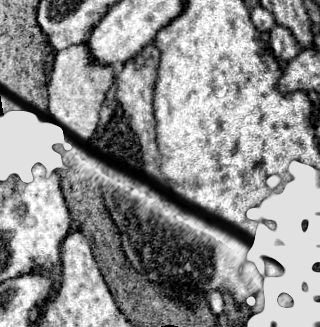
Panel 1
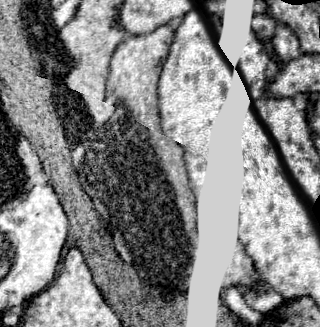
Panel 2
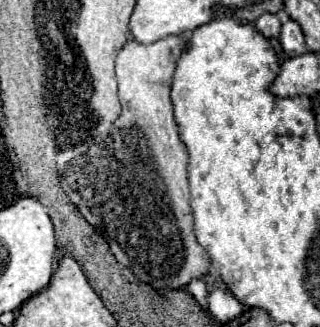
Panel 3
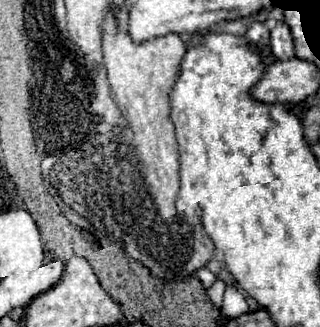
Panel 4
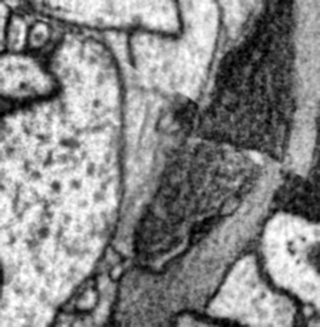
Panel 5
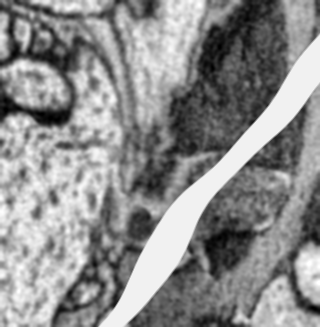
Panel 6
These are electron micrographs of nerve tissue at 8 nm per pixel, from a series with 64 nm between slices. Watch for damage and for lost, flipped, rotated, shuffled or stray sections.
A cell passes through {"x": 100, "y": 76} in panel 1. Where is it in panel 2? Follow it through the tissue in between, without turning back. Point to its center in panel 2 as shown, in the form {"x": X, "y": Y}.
{"x": 91, "y": 39}

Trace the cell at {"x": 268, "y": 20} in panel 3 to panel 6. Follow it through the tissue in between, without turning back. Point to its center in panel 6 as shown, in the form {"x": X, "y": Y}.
{"x": 42, "y": 41}

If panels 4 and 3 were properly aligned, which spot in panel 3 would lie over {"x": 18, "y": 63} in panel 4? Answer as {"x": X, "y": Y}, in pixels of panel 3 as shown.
{"x": 29, "y": 60}

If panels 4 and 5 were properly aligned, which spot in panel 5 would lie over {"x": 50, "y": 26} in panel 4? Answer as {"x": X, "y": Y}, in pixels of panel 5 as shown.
{"x": 267, "y": 28}

